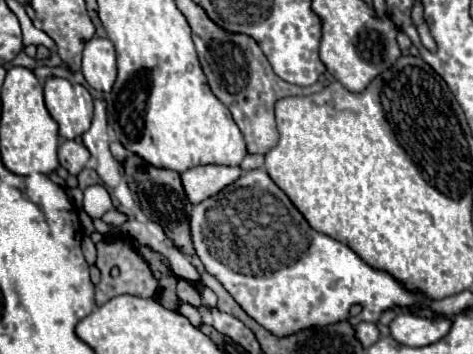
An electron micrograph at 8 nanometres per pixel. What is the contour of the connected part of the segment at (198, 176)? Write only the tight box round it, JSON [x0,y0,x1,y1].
[181,166,241,204]

